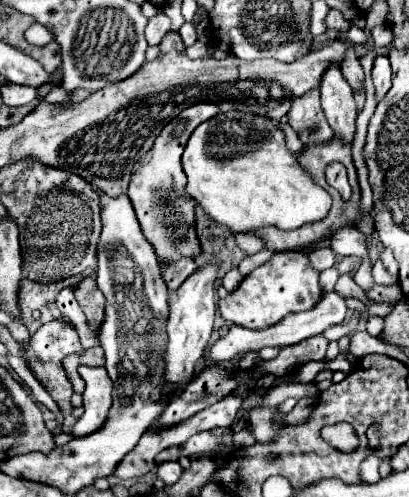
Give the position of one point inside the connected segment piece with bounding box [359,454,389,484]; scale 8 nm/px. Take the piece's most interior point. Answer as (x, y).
(369, 469)

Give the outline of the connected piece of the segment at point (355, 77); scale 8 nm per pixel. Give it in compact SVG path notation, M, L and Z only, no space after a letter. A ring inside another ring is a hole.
M347 52L347 60L341 64L341 70L353 90L363 88L363 68L361 68L355 52Z

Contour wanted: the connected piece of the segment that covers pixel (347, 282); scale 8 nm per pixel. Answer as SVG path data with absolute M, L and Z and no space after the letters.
M341 276L339 282L337 282L337 286L335 286L335 292L339 292L339 294L345 296L345 298L357 298L357 300L361 300L365 306L373 306L373 304L375 304L375 302L365 294L365 290L355 284L355 280L353 280L351 276Z

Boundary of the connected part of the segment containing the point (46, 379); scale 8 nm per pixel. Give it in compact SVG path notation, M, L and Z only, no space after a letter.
M51 320L39 326L39 330L35 334L31 334L29 346L27 346L27 356L29 356L29 368L35 374L35 378L45 386L45 390L49 392L49 396L57 402L59 410L63 416L69 416L73 412L71 406L71 394L73 394L73 386L65 376L65 370L61 366L61 360L65 356L69 356L71 352L81 352L83 346L79 344L79 336L75 332L75 328L71 326L71 322L65 320Z

